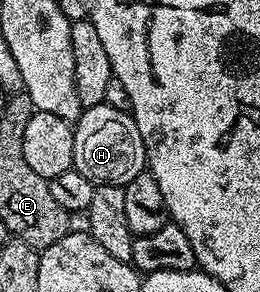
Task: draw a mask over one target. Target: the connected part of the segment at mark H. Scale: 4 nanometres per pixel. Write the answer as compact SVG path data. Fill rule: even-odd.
M103 103L87 106L74 123L74 159L72 168L96 185L123 186L134 175L145 172L148 156L142 143L142 135L131 112L115 109Z

